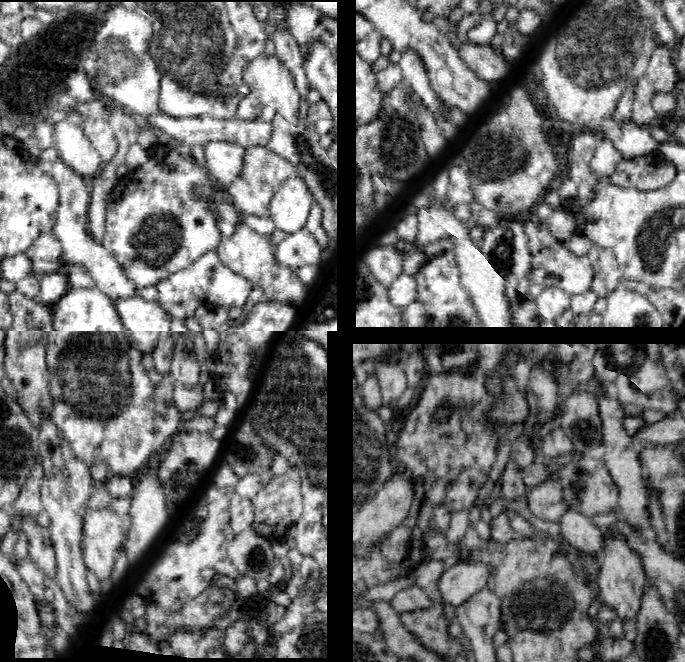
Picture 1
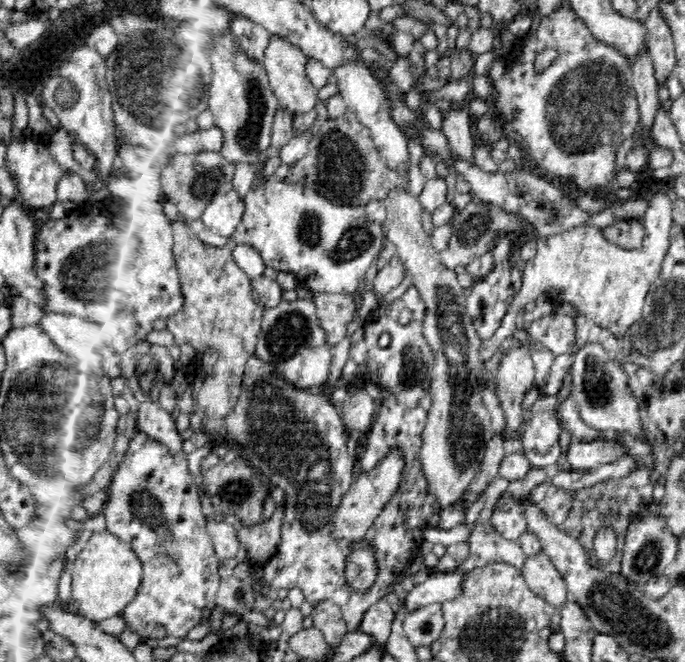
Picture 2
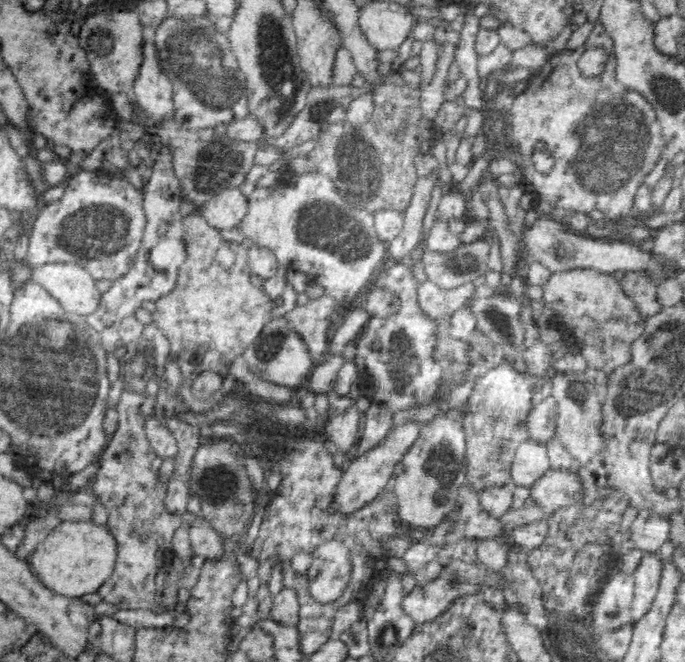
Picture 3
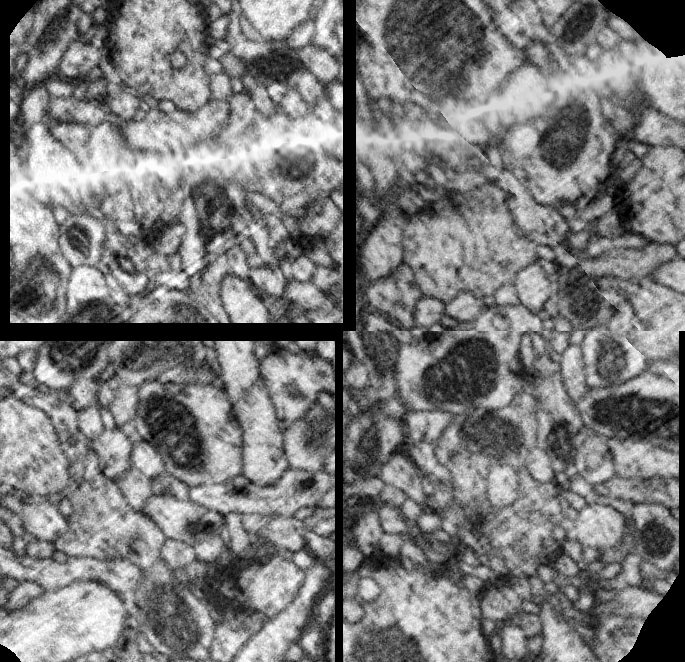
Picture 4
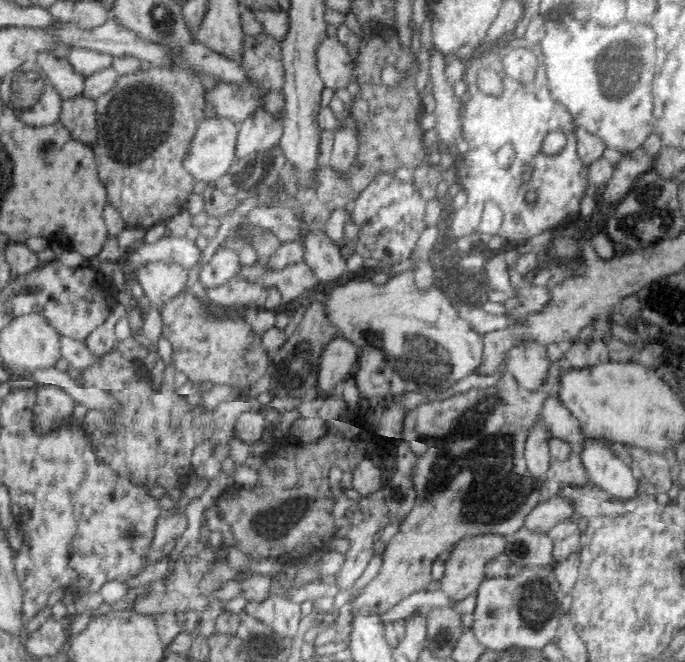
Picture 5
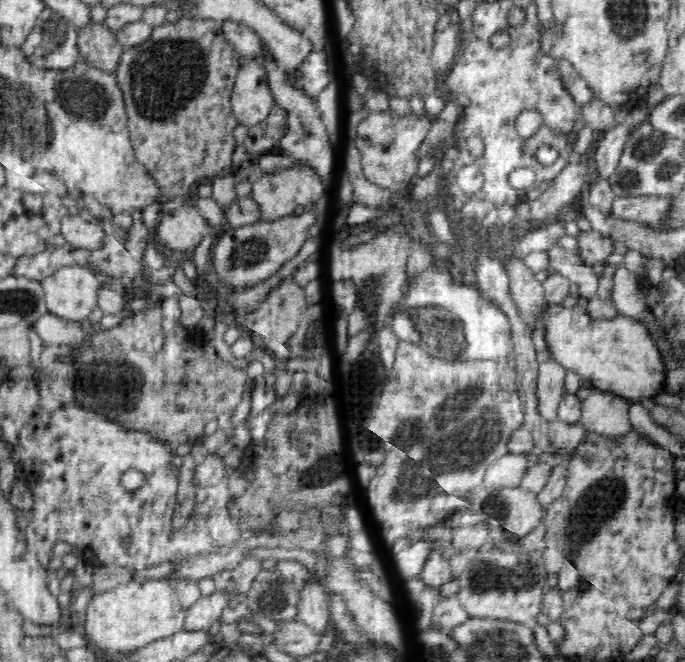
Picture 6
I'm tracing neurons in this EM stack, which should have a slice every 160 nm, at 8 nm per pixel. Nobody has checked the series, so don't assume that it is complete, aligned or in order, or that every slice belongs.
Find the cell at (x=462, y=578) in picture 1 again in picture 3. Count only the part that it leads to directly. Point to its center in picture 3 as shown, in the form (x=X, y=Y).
(x=425, y=605)

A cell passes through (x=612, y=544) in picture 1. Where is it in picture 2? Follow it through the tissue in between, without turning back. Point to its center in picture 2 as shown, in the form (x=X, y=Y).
(x=579, y=632)

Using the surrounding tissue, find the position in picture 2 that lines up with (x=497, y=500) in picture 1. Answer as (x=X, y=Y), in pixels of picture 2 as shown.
(x=449, y=523)

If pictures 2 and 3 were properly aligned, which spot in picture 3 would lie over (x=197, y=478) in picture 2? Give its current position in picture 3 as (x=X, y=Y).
(x=175, y=467)

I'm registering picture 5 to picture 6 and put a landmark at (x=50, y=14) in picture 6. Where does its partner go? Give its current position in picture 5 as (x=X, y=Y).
(x=25, y=65)

